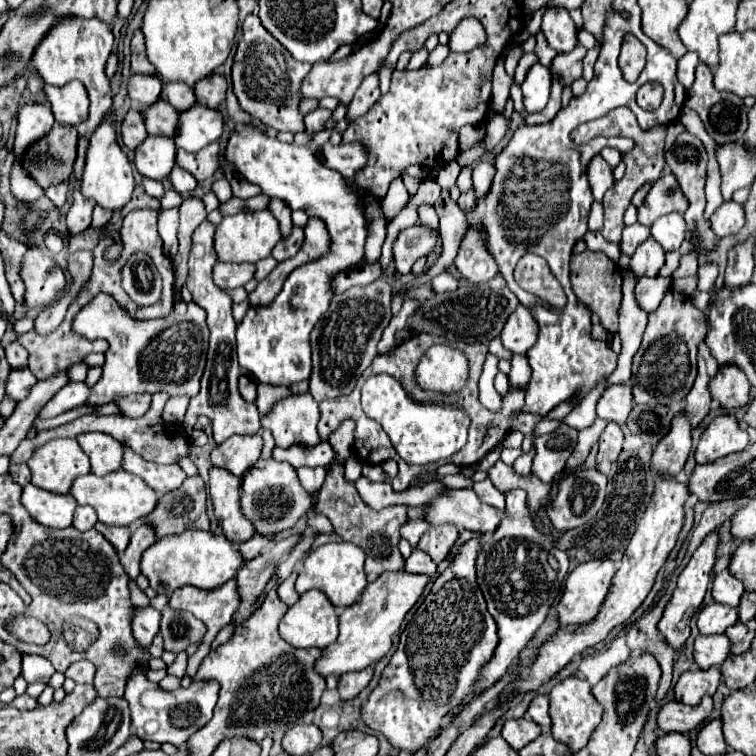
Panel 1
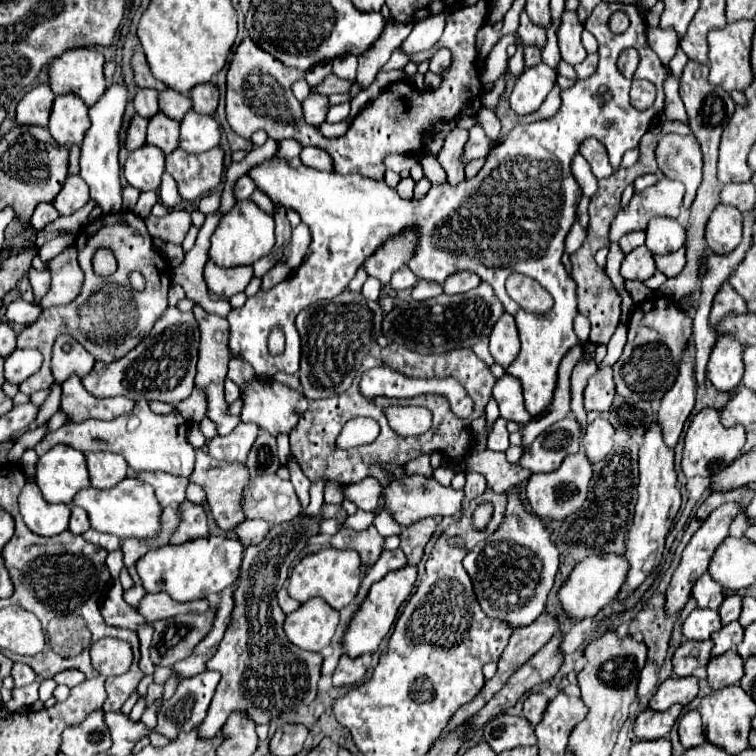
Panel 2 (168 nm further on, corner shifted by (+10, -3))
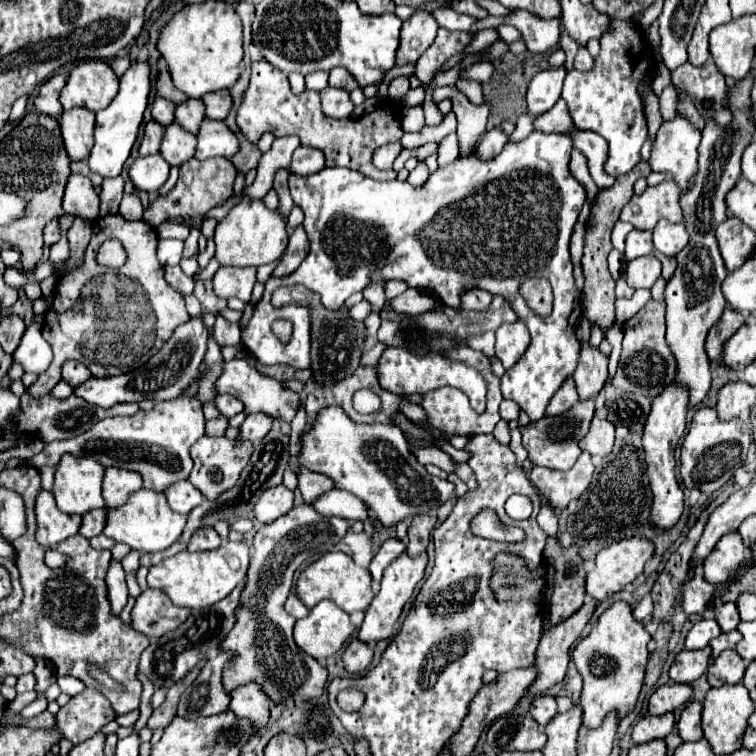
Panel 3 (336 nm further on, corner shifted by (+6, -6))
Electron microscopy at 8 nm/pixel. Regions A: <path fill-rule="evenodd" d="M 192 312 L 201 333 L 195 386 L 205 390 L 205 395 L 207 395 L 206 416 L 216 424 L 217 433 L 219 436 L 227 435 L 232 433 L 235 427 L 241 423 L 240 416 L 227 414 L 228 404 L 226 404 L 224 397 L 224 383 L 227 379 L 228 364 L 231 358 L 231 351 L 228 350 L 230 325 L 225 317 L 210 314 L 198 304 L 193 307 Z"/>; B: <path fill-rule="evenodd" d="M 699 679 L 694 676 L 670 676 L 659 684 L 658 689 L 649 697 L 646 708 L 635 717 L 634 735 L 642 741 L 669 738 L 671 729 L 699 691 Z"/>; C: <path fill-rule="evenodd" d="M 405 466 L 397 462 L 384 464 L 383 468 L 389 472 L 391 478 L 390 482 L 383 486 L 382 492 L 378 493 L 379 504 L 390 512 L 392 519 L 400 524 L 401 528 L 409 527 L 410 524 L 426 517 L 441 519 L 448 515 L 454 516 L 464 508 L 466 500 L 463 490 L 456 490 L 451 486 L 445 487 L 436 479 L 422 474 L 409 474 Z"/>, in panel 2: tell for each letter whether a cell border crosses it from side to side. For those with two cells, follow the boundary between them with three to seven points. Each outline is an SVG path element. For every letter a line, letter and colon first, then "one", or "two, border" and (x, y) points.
A: one
B: two, border (646, 707), (659, 711), (665, 710), (674, 703), (679, 703), (683, 707)
C: one

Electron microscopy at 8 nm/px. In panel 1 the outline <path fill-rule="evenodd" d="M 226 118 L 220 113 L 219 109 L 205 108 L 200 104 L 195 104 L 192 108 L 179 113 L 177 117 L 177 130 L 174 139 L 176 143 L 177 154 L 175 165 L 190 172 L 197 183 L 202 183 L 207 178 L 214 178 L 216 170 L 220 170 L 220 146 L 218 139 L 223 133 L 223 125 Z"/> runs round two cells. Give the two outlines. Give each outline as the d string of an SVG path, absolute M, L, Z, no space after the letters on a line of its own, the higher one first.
M195 104L192 108L179 113L174 143L177 149L197 152L211 142L218 141L226 121L219 109Z
M218 141L211 142L197 152L185 152L184 149L177 149L175 165L190 172L197 183L202 183L207 178L214 178L216 170L220 170L220 146Z

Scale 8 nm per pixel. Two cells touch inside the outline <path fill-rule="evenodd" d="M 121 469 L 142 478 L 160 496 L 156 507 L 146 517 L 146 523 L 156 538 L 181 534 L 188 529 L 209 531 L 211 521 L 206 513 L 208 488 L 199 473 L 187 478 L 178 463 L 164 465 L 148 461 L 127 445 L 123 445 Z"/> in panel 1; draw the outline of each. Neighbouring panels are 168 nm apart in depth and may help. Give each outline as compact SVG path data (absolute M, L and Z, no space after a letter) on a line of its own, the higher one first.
M123 445L121 469L142 478L159 496L178 488L187 478L178 463L164 465L148 461L127 445Z
M199 473L194 474L194 476L185 478L183 484L178 488L159 497L156 507L146 517L146 523L149 528L152 528L156 538L181 534L188 529L209 531L211 521L206 513L207 496L208 488L205 486L204 480Z

